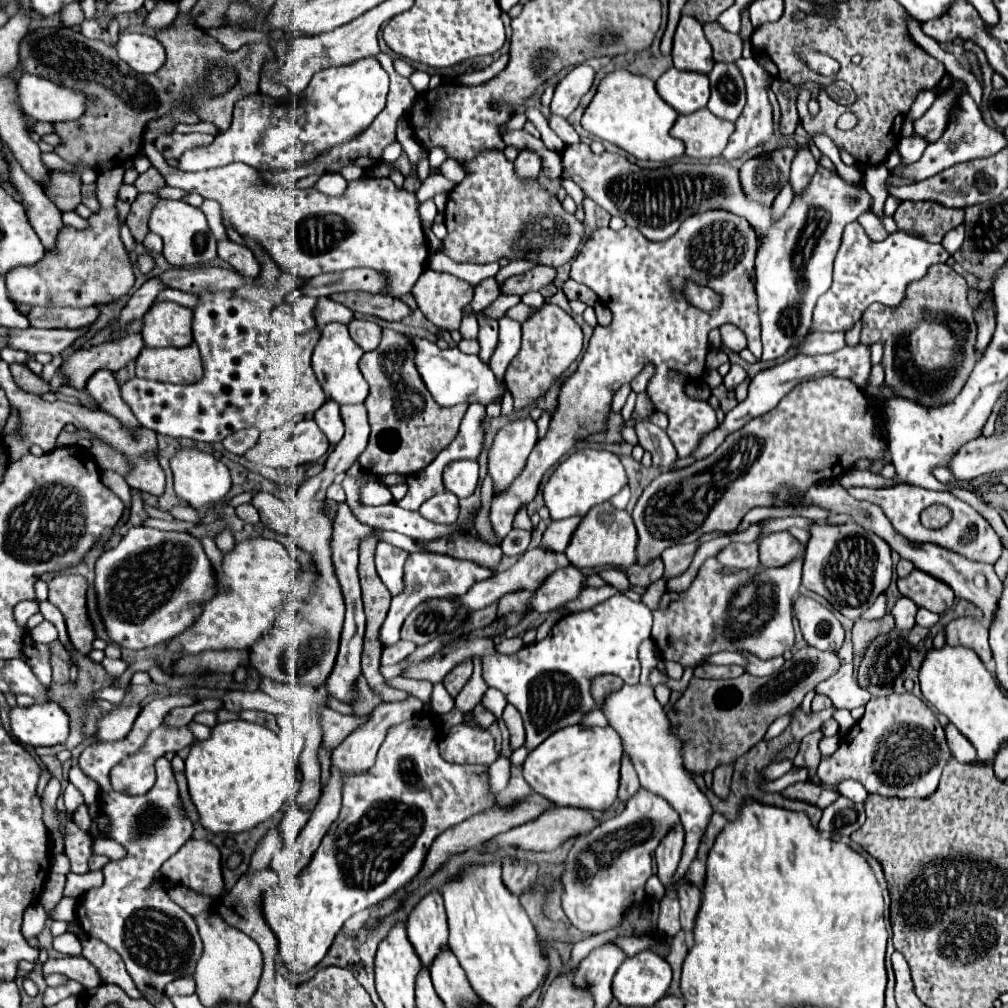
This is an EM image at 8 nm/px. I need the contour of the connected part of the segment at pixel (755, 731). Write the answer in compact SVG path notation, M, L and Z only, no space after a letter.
M804 646L770 676L758 678L744 672L742 676L730 680L692 678L686 692L666 712L670 732L682 742L684 766L696 774L702 774L706 770L712 772L718 764L732 762L746 754L764 738L768 726L776 718L798 708L806 692L814 690L822 680L836 674L838 668L840 662L836 652L822 652L818 648Z

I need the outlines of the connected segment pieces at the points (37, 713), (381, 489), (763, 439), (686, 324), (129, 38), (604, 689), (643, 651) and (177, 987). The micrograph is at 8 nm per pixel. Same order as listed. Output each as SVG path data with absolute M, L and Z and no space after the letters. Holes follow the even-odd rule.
M54 702L32 704L28 708L12 708L10 712L12 734L30 746L56 746L64 744L70 734L68 714Z
M376 482L374 484L366 484L366 488L362 490L362 500L366 500L366 504L388 504L392 502L392 492L390 486L384 482Z
M836 376L804 380L792 388L774 410L750 420L750 424L742 426L734 436L728 436L710 458L696 460L688 468L664 472L662 478L656 478L642 492L632 512L634 524L640 532L638 564L658 558L668 546L694 542L706 532L738 528L748 510L756 506L772 506L772 496L778 492L778 484L806 488L806 484L812 484L814 480L832 480L848 472L858 458L874 460L872 472L878 474L884 462L890 460L890 452L884 440L874 438L874 424L880 424L880 410L868 404L866 396L862 396L854 382Z
M708 210L690 216L666 242L646 240L642 232L630 226L624 226L618 232L606 226L596 228L590 234L572 262L570 278L592 288L610 308L614 318L608 328L594 330L576 374L562 384L558 410L550 422L550 432L534 448L536 458L528 460L524 472L518 476L518 480L514 480L508 492L492 498L490 522L500 538L512 530L512 520L520 506L532 502L548 468L554 466L578 438L606 428L606 414L610 410L612 394L622 384L632 382L632 378L636 378L644 366L654 364L656 368L648 384L648 394L656 410L668 416L668 436L680 458L690 456L690 452L698 446L698 440L718 426L714 408L704 400L688 398L684 394L684 380L666 380L666 372L678 370L684 378L700 378L708 354L708 332L726 322L744 326L750 352L760 360L762 344L758 306L754 286L748 278L754 258L756 232L746 218L728 210ZM688 278L692 280L684 286L684 280Z
M124 34L116 44L118 56L140 74L152 74L164 64L162 44L146 34Z
M596 676L592 678L592 696L598 702L598 706L602 704L602 700L606 698L608 692L612 692L614 688L620 688L624 682L618 676Z
M649 638L640 645L638 656L641 663L640 683L646 684L649 682L649 674L652 668L656 668L660 650L658 650L654 641Z
M178 978L170 982L164 988L166 996L184 996L184 994L194 994L194 980L192 978Z

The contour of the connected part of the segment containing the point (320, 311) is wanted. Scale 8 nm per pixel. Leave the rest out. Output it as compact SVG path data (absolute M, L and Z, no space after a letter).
M320 296L320 298L316 300L314 320L316 320L316 324L318 324L320 328L326 326L326 324L330 324L330 322L348 324L348 322L352 320L352 316L354 316L354 314L352 314L346 306L338 304L338 302L334 302L334 300L326 298L326 296Z

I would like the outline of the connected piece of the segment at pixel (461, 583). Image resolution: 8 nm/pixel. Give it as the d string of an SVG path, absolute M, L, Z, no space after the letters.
M414 552L408 556L406 566L404 566L404 590L392 598L388 616L380 628L380 644L382 648L392 646L400 640L400 626L406 620L406 616L424 600L430 596L462 596L462 592L468 592L470 586L478 580L486 580L486 576L492 576L490 568L480 566L474 560L458 560L446 554L436 554L436 552Z

